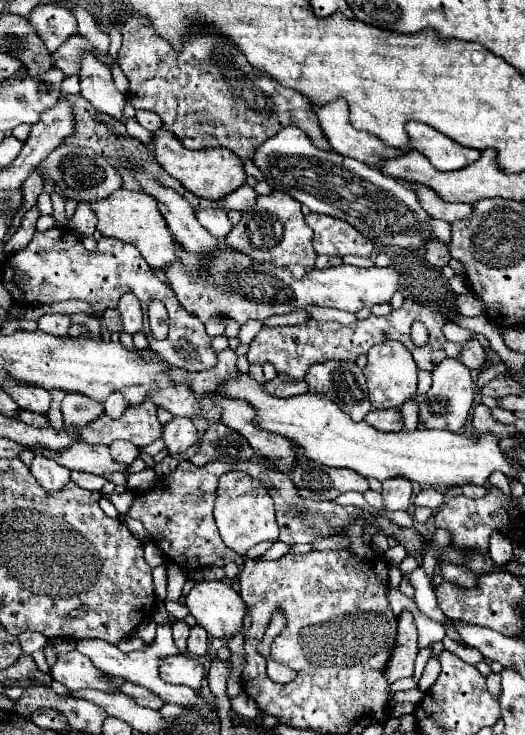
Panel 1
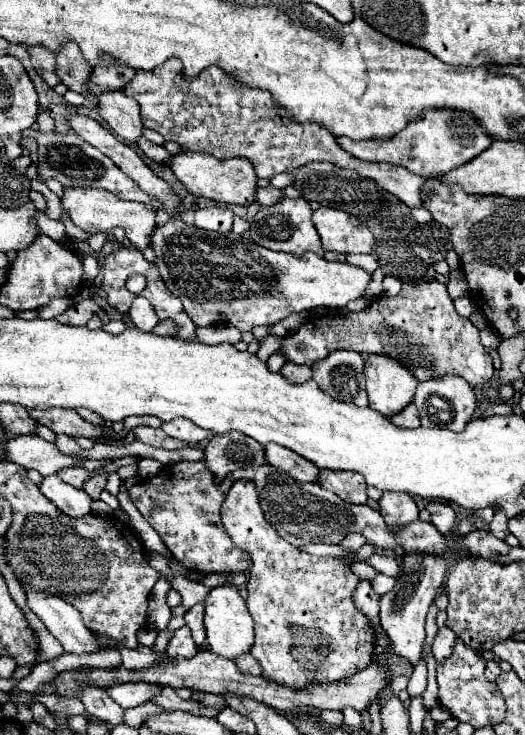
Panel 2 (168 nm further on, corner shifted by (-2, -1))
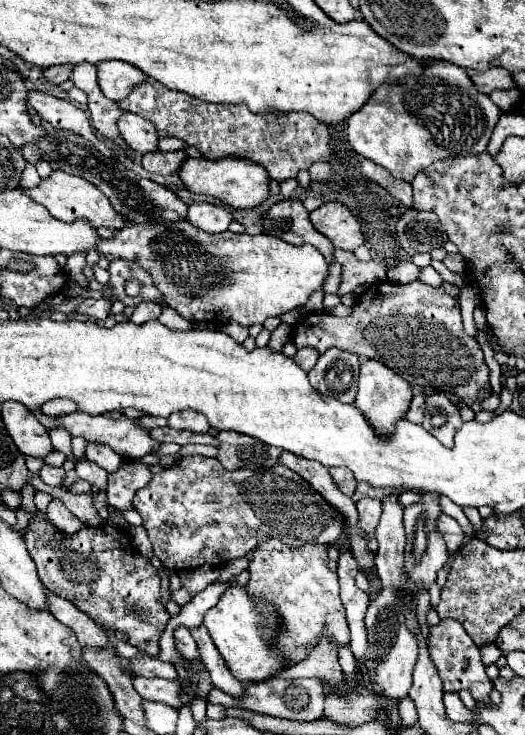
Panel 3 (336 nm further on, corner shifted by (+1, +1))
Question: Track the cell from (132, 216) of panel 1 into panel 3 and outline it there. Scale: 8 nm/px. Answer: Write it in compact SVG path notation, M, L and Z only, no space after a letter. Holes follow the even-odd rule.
M56 170L48 178L42 178L40 184L34 188L22 188L22 186L18 186L18 188L22 192L26 192L38 204L44 204L58 220L76 220L78 216L86 216L90 220L90 224L94 224L94 228L108 226L112 230L118 230L118 228L126 226L126 220L122 216L118 216L118 212L114 212L114 208L110 206L106 196L94 184L84 180L82 176L74 176L74 174Z

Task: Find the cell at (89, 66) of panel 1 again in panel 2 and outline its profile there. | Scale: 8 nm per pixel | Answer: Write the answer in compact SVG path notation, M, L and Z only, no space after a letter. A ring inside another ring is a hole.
M107 90L97 94L95 98L97 98L95 110L111 126L111 130L129 144L137 142L143 130L137 102L133 98L127 98L121 90Z

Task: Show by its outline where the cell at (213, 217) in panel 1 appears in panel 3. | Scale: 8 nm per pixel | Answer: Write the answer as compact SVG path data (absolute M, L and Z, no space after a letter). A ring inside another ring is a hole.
M202 202L202 204L192 204L188 208L188 222L192 222L196 228L208 234L220 234L228 230L232 222L232 214L224 206Z

